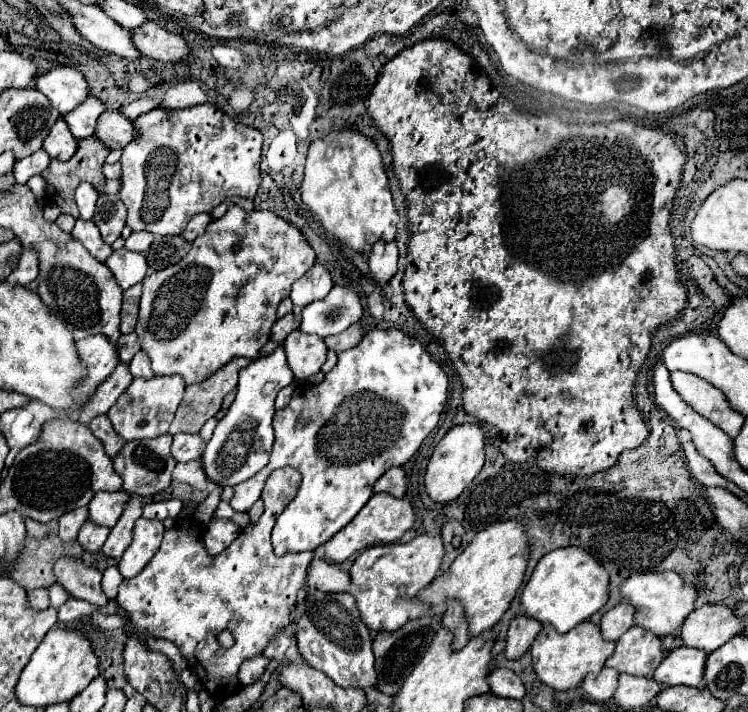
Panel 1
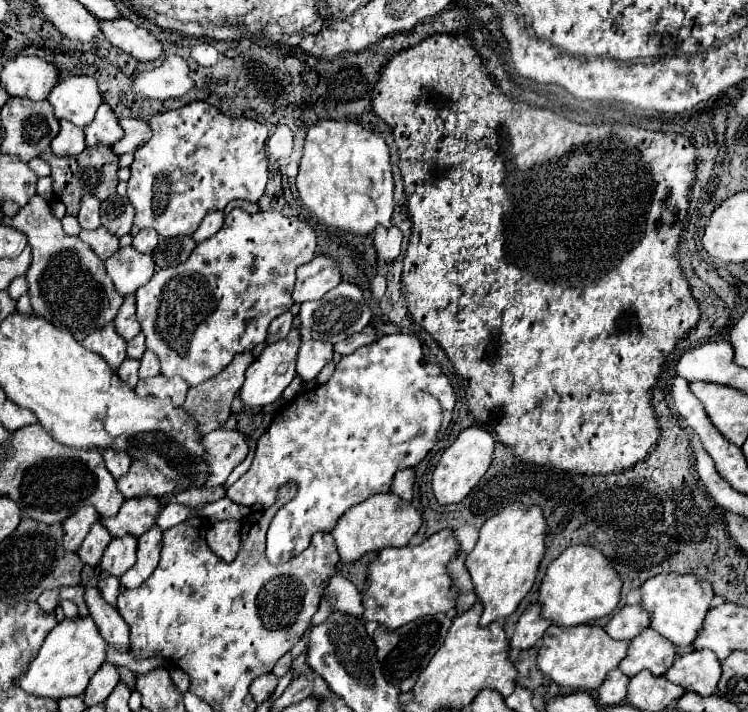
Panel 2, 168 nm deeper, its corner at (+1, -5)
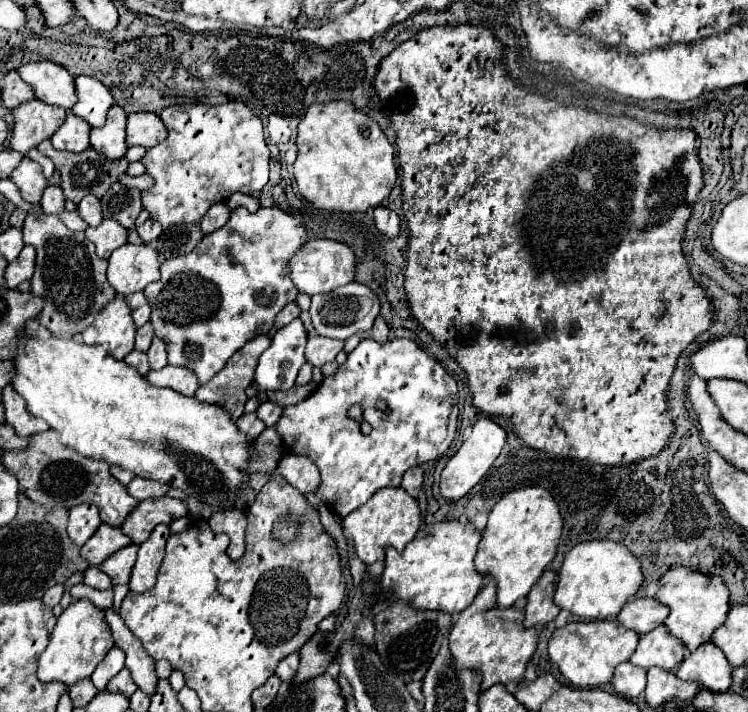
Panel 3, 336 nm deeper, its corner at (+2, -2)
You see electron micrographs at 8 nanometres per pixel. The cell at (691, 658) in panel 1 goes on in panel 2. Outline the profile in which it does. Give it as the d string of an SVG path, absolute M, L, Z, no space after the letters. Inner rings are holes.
M699 649L679 657L673 663L673 667L665 673L665 677L671 683L685 687L687 691L713 695L721 679L721 663L713 651ZM701 689L711 689L711 691L701 691Z

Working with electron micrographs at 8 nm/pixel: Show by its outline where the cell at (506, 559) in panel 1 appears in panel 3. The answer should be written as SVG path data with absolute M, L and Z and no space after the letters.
M522 488L504 496L488 514L486 530L478 544L476 570L482 576L496 580L496 606L510 608L518 598L524 598L534 582L554 558L558 538L562 532L562 516L558 504L544 488Z

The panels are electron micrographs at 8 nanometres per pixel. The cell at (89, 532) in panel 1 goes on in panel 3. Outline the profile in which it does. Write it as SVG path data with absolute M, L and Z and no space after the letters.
M102 524L100 530L94 532L94 536L80 548L80 554L90 566L100 566L110 554L128 546L130 542L132 540L126 534L122 534L120 528Z

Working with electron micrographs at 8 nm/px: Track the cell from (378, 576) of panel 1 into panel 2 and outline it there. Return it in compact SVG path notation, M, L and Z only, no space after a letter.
M443 529L433 533L421 545L407 545L401 549L385 547L383 551L379 551L377 559L367 569L369 587L363 592L363 617L367 621L387 625L387 629L395 631L419 617L453 611L457 593L453 579L449 577L447 563L459 555L459 549L461 545L455 539L453 531Z

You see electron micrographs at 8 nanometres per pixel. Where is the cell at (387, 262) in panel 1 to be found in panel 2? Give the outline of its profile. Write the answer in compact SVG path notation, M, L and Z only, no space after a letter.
M393 225L389 229L385 227L379 227L375 229L375 249L377 249L377 255L383 257L383 261L391 263L393 259L397 259L399 255L399 247L401 247L401 239L403 239L403 233Z

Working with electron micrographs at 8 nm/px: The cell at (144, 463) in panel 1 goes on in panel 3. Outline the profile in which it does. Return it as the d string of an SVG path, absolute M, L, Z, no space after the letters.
M136 476L128 486L126 490L136 498L136 500L146 500L146 498L160 498L164 496L170 486L166 486L164 482L158 482L158 480L146 480L146 478L140 478Z

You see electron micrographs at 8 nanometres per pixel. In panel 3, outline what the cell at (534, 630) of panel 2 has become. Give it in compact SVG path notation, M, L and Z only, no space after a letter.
M544 572L538 578L538 582L532 586L532 590L528 594L528 604L524 608L524 612L526 612L524 626L526 628L542 630L548 622L552 622L558 616L560 608L552 600L554 584L556 584L556 574Z

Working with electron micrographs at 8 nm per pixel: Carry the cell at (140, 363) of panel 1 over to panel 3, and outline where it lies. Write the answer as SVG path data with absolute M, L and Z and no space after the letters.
M154 338L148 354L148 362L152 370L162 370L162 366L166 366L166 346L160 338Z

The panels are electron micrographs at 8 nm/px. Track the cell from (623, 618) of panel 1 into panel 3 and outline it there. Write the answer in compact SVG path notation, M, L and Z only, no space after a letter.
M636 598L626 602L626 606L620 610L616 620L626 630L634 630L636 634L646 634L660 626L664 618L668 616L668 608L660 604L654 598Z

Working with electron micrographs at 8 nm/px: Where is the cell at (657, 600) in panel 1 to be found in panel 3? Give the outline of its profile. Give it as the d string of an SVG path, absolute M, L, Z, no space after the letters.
M672 568L658 580L656 598L670 608L670 616L664 620L664 626L684 642L684 646L694 652L700 644L708 642L712 632L726 622L728 588L720 576L708 576L690 568Z

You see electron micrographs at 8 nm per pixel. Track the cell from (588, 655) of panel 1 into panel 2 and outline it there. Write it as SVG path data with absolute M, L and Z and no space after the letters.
M551 625L541 639L541 649L537 655L539 669L557 685L571 687L575 691L593 691L605 681L607 673L613 671L627 655L629 641L611 639L599 625L575 625L559 627Z

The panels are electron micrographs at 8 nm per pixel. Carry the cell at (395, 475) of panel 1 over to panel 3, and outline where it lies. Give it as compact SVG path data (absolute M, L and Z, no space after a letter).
M414 466L414 468L410 468L410 470L406 470L406 474L402 476L402 488L412 496L412 498L416 498L418 496L418 492L420 492L420 486L422 486L422 468L420 466Z

